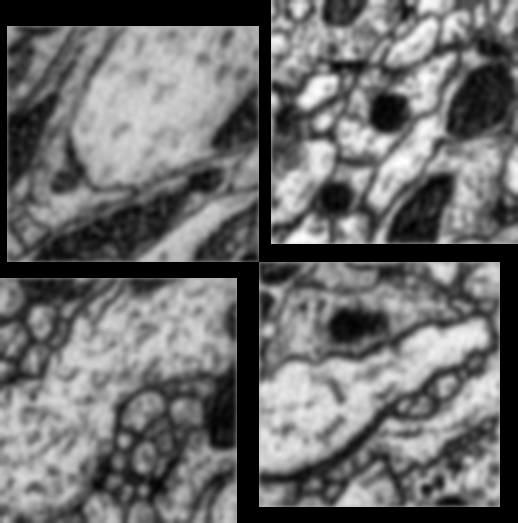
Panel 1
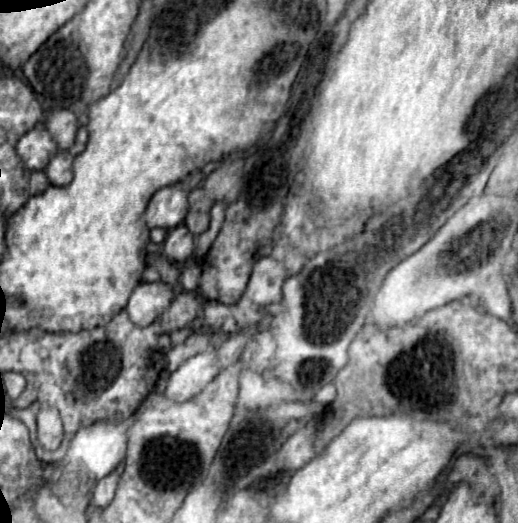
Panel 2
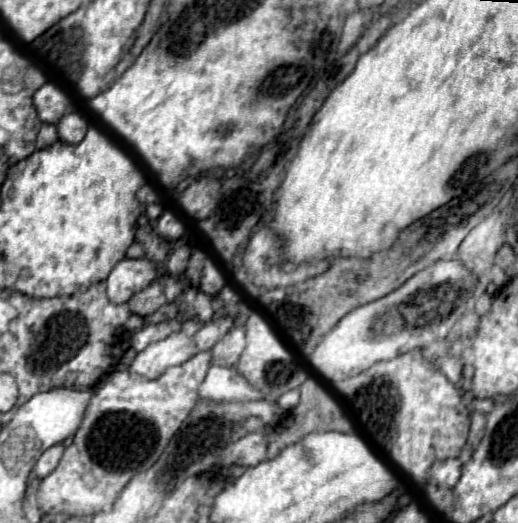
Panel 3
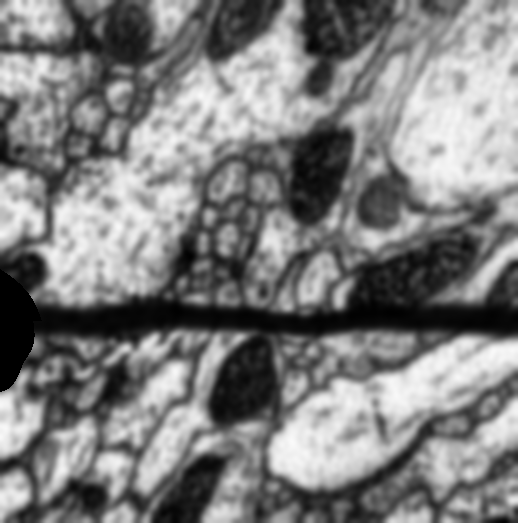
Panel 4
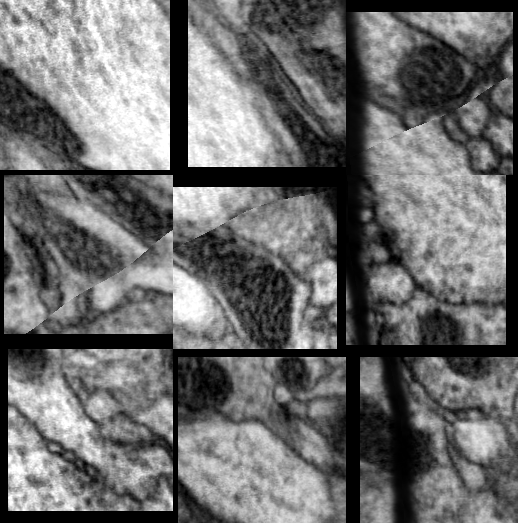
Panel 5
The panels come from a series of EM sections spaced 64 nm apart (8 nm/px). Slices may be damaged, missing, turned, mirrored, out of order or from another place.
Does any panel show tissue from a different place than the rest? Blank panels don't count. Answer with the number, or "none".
none

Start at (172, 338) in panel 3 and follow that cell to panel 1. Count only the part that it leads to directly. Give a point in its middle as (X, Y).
(417, 45)

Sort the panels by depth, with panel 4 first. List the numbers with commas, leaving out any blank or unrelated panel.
4, 1, 5, 2, 3

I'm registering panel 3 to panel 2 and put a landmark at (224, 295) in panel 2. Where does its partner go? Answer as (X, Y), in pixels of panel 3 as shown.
(206, 283)

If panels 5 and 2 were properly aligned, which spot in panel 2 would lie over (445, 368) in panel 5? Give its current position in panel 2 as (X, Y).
(124, 379)

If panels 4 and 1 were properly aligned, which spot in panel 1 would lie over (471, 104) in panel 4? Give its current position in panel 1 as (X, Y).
(161, 83)

